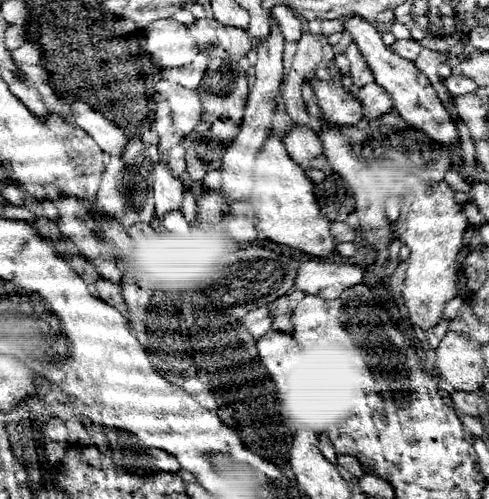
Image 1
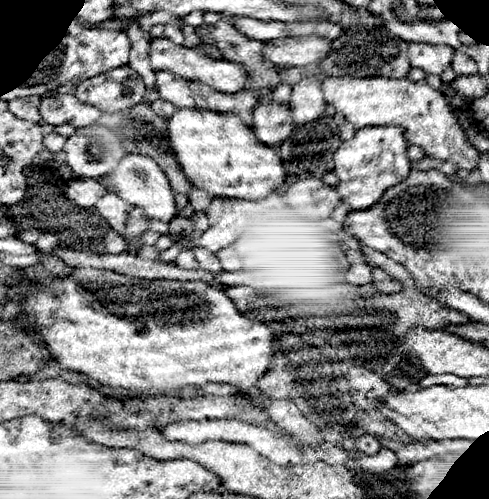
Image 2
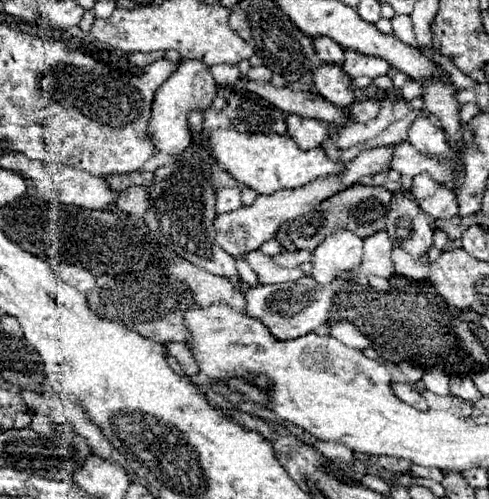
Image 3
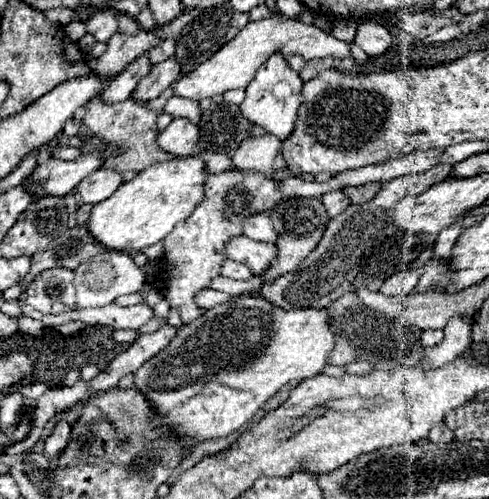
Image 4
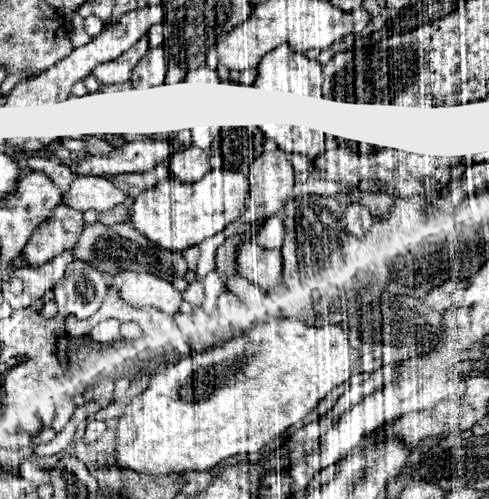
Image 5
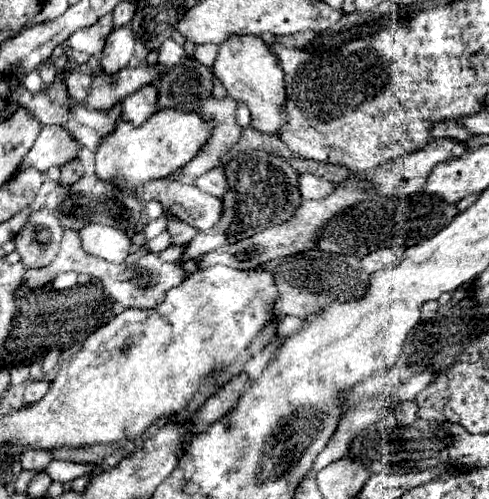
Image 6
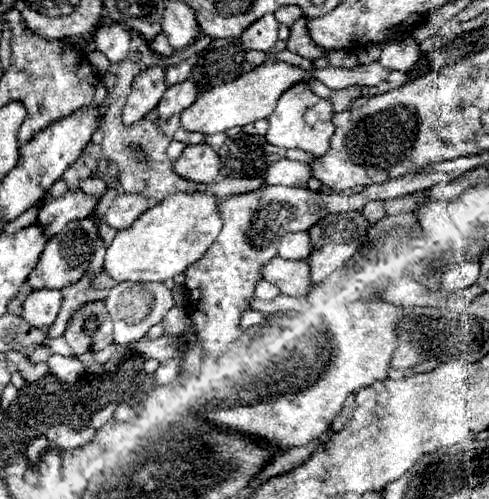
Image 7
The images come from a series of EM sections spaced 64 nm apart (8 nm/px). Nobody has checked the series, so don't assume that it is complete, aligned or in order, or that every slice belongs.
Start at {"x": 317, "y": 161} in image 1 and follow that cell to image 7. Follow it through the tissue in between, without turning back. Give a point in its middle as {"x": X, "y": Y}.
{"x": 198, "y": 163}

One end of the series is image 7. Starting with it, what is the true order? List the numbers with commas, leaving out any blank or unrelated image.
7, 4, 2, 5, 6, 3, 1

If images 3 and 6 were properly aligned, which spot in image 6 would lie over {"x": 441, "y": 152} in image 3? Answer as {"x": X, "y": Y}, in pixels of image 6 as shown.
{"x": 11, "y": 145}

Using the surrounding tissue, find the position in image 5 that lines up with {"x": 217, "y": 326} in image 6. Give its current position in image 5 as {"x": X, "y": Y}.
{"x": 292, "y": 388}

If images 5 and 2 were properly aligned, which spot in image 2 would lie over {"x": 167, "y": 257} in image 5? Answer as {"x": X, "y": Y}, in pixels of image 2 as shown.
{"x": 191, "y": 181}

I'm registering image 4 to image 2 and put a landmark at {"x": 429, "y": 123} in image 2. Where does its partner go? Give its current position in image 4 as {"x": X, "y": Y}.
{"x": 285, "y": 38}

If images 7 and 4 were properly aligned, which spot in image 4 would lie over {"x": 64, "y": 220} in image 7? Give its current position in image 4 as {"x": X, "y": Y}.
{"x": 40, "y": 193}

